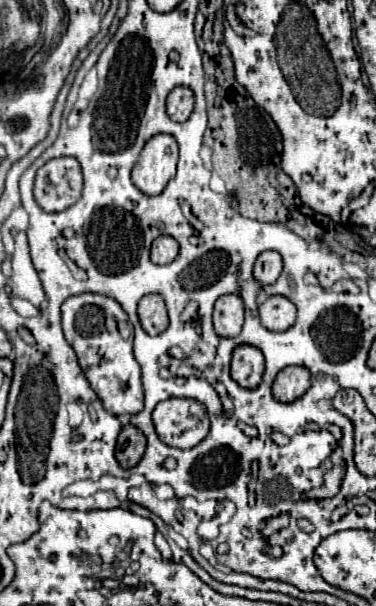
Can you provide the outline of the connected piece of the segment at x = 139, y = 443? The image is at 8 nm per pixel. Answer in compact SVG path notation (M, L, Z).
M125 425L119 439L117 439L117 451L115 451L115 457L117 457L119 465L123 469L135 467L145 453L145 445L147 445L145 435L137 427Z

